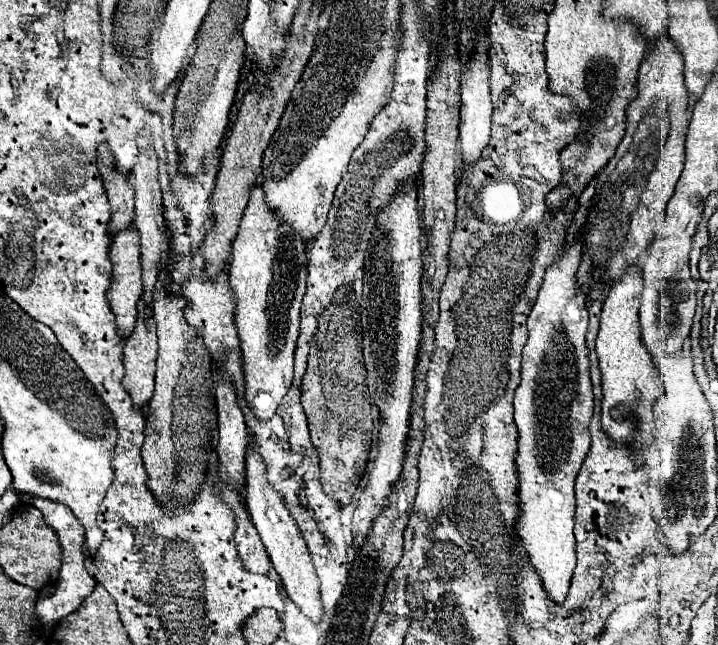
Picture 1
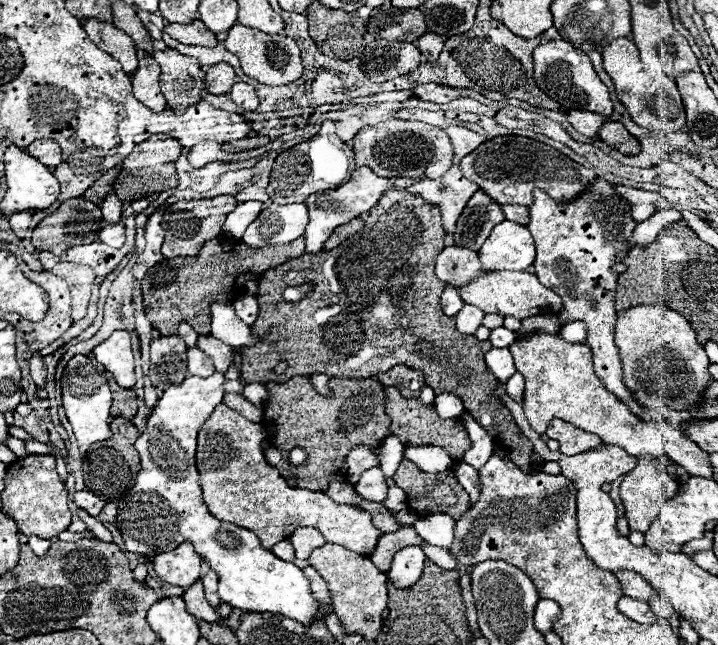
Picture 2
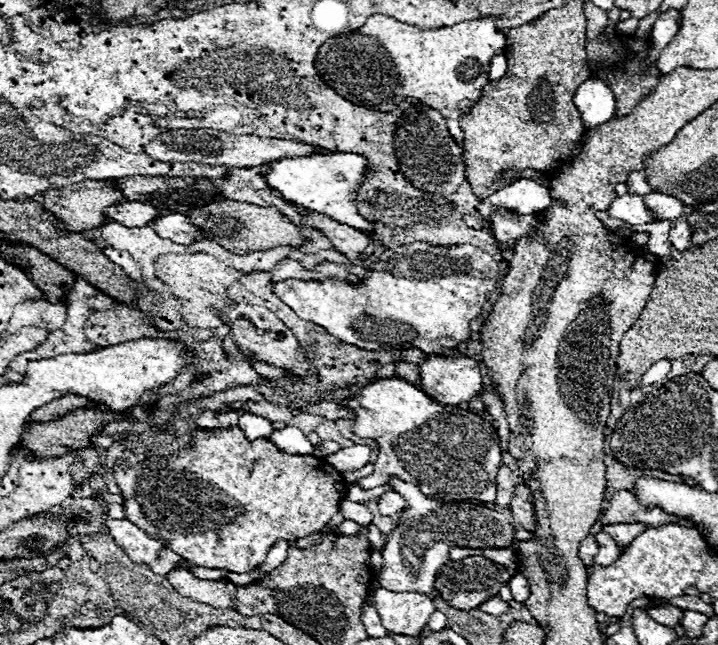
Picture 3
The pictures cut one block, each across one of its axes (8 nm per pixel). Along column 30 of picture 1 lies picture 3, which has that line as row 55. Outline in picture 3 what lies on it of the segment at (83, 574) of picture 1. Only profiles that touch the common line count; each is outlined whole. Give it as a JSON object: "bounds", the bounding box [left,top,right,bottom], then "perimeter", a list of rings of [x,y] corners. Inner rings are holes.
{"bounds":[490,54,508,80],"perimeter":[[[504,54],[494,56],[492,62],[490,62],[490,80],[498,80],[498,78],[502,78],[502,76],[506,74],[506,68],[508,68],[508,64],[506,64],[506,56],[504,56]]]}

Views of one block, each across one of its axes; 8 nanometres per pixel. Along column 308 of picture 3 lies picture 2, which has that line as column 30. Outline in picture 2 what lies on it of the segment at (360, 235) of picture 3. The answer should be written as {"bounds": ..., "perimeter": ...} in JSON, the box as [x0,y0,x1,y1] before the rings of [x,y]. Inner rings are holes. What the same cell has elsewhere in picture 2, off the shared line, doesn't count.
{"bounds":[8,212,32,240],"perimeter":[[[14,212],[14,214],[8,216],[8,220],[10,220],[10,226],[12,226],[12,230],[16,232],[16,236],[18,236],[20,240],[24,240],[26,234],[28,234],[28,228],[30,228],[32,212]]]}

